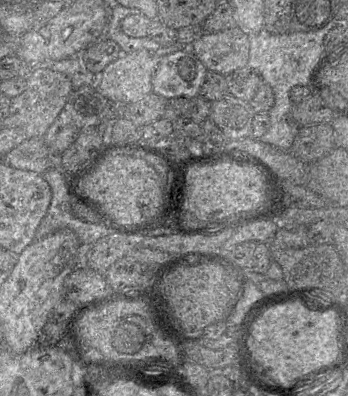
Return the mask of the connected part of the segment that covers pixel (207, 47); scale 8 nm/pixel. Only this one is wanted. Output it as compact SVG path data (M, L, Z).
M237 26L217 32L205 32L192 43L190 50L208 71L226 76L247 66L250 35Z

